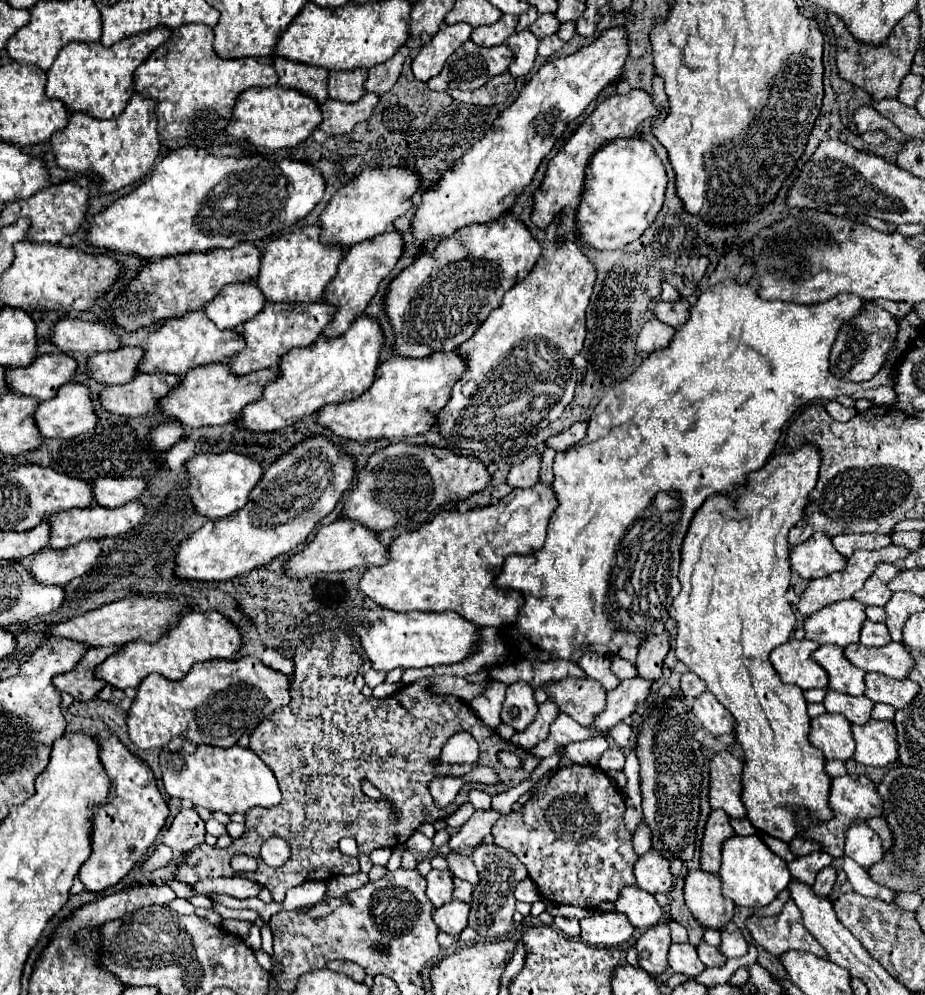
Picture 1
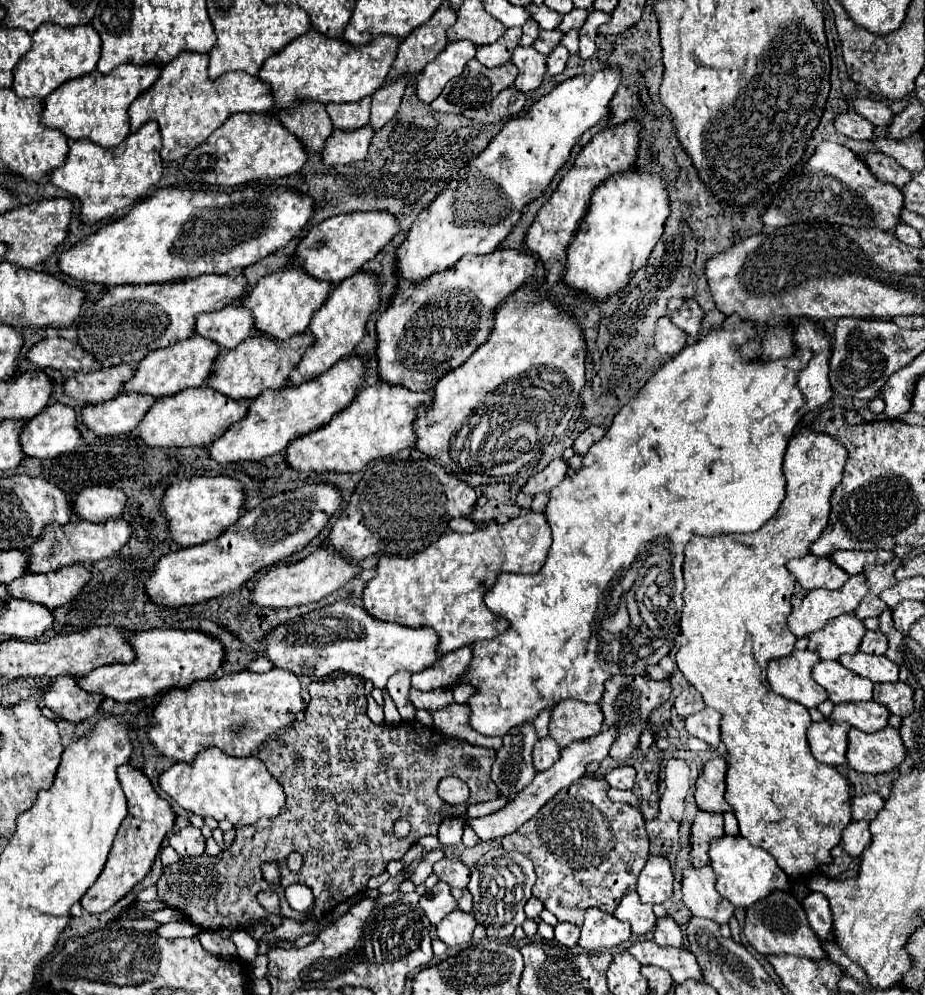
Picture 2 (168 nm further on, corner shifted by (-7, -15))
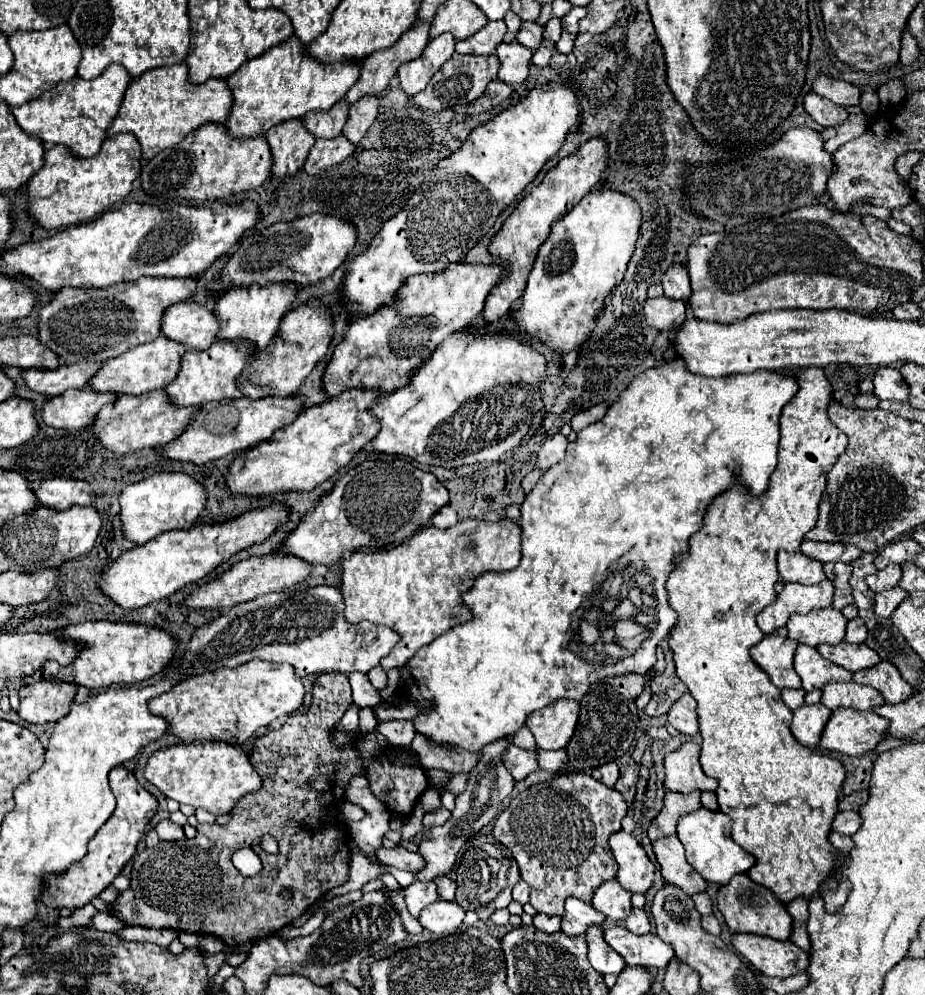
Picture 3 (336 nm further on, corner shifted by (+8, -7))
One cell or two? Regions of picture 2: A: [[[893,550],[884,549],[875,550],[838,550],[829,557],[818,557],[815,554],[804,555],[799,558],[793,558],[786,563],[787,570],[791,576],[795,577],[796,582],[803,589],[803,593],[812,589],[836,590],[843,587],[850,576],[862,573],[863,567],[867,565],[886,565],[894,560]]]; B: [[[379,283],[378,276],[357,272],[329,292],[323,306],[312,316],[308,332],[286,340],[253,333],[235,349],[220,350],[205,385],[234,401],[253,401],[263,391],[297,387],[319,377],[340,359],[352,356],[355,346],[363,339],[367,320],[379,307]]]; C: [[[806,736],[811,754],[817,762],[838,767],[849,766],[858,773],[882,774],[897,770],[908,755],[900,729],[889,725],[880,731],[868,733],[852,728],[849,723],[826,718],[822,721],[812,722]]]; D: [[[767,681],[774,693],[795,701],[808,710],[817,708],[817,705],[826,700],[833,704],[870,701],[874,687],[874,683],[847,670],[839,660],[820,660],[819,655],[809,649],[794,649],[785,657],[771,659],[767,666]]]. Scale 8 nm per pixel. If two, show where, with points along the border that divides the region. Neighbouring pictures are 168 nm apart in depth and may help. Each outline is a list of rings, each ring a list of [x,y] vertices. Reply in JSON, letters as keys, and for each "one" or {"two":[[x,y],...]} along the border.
{"A":{"two":[[828,558],[839,566],[849,576]]},"B":{"two":[[308,332],[312,335],[313,341],[291,368],[287,375],[286,385]]},"C":{"two":[[851,727],[846,738],[845,764]]},"D":{"two":[[820,660],[812,667],[810,676],[827,693],[828,699]]}}

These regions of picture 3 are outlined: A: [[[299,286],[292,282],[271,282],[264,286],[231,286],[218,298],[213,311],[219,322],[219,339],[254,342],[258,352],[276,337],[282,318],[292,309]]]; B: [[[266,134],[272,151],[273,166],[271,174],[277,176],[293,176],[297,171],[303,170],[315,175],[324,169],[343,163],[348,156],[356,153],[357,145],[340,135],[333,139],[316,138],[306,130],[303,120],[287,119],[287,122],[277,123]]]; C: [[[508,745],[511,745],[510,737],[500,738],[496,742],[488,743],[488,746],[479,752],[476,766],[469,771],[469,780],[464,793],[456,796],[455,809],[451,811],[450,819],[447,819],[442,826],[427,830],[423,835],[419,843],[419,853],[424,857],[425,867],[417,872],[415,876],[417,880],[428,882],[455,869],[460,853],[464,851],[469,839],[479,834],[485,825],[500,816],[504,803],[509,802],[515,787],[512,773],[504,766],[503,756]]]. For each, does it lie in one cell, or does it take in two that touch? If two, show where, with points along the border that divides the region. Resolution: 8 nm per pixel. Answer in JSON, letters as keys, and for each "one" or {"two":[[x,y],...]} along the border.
{"A":"one","B":{"two":[[317,138],[309,148],[302,166],[303,169]]},"C":"one"}

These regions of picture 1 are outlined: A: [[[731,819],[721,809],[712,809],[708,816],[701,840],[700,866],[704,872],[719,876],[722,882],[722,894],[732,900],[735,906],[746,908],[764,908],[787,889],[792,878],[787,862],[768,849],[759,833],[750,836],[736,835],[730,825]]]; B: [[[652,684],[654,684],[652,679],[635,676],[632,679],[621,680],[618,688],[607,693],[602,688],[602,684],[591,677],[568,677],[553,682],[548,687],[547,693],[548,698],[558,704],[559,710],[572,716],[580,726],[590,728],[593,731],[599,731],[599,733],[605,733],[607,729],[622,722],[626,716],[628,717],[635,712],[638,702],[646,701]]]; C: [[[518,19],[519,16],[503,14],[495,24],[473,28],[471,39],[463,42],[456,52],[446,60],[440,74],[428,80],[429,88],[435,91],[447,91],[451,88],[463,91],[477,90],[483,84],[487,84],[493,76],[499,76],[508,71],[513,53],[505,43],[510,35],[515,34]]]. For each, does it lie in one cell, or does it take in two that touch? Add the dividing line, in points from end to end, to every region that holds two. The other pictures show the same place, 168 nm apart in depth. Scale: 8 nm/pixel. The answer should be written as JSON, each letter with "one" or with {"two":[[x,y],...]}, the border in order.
{"A":{"two":[[737,835],[730,837],[720,848],[719,875]]},"B":{"two":[[607,693],[604,709],[592,722],[592,728]]},"C":{"two":[[470,39],[479,45],[487,47],[504,43]]}}

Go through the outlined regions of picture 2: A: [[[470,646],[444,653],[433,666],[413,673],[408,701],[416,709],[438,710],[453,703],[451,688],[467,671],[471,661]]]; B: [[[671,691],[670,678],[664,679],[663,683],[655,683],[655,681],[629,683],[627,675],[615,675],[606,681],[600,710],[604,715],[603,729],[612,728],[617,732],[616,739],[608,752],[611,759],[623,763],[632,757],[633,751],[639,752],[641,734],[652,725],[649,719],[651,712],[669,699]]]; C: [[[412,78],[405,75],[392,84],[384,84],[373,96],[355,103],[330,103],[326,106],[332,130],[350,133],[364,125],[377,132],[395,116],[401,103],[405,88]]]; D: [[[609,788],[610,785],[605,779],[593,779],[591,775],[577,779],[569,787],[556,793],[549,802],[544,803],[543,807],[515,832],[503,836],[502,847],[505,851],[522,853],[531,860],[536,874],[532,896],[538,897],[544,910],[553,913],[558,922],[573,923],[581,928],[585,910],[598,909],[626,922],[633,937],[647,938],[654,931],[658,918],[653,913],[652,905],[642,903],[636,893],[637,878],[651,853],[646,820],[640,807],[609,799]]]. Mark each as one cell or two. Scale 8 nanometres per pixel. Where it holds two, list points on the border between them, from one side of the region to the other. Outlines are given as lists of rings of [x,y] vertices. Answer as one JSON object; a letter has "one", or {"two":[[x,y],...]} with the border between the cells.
{"A":{"two":[[411,687],[423,691],[440,687],[450,688]]},"B":"one","C":{"two":[[372,96],[369,105],[368,124]]},"D":{"two":[[635,891],[628,891],[620,899],[613,913]]}}

